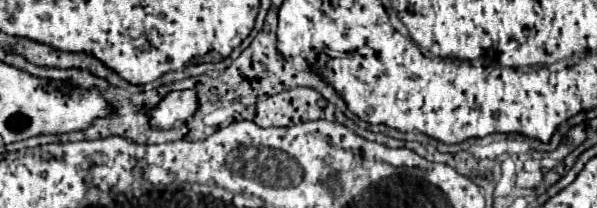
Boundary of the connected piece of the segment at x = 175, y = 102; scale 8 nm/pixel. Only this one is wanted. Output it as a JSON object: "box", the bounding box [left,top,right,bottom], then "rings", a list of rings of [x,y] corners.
{"box":[150,90,198,128],"rings":[[[194,90],[170,92],[156,108],[150,110],[154,128],[172,128],[178,120],[190,120],[198,106]]]}

